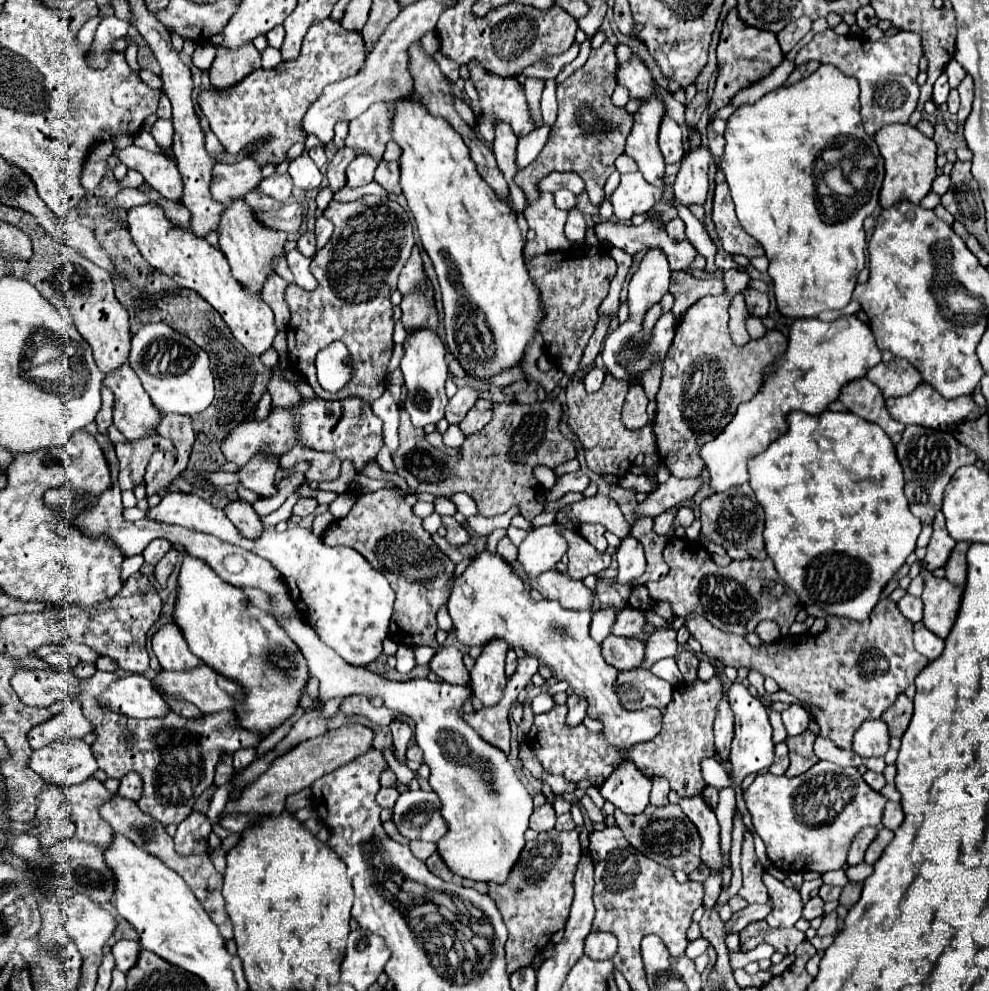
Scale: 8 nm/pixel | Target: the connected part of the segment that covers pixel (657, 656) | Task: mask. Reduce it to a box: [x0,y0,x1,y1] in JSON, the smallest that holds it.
[640,627,678,669]

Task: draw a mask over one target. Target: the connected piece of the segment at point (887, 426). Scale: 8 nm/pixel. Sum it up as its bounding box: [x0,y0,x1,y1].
[840,377,904,445]

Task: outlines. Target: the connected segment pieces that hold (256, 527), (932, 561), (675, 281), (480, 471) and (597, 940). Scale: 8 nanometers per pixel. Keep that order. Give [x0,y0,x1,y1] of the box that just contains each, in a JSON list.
[[224,499,262,537],[922,511,956,571],[670,271,726,319],[392,399,576,519],[584,932,618,959]]

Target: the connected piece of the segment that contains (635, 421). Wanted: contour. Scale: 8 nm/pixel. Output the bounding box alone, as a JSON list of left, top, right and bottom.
[622,383,650,429]

